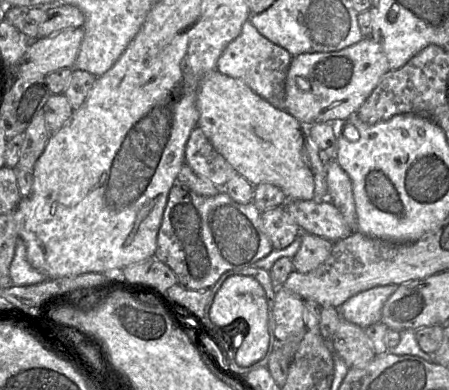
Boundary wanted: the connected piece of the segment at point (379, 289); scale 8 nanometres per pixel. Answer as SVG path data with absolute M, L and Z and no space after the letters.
M396 284L377 286L350 297L339 307L342 319L364 329L380 322L383 305L397 287Z

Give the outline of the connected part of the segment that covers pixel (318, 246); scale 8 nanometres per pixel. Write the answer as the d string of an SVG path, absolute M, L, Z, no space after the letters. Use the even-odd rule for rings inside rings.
M302 232L300 248L292 258L294 270L308 273L316 269L329 257L333 244L326 238Z

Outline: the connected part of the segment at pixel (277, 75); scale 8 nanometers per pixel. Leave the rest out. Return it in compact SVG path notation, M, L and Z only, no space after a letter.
M247 20L241 33L224 49L217 61L216 70L245 82L256 94L280 110L286 110L285 82L292 55L271 42Z

